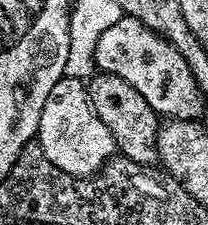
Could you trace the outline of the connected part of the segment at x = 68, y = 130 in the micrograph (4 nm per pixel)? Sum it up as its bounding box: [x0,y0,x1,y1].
[36,76,116,178]

